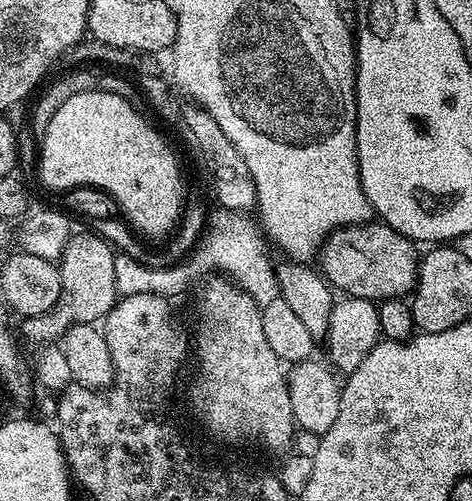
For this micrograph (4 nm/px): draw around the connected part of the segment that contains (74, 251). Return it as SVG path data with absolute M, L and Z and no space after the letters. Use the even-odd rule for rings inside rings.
M95 232L88 234L73 233L69 238L62 256L58 259L60 271L60 299L53 310L39 314L33 318L24 318L20 330L28 342L40 344L59 343L74 325L99 323L107 318L112 307L118 301L116 281L114 280L116 254L112 246Z

